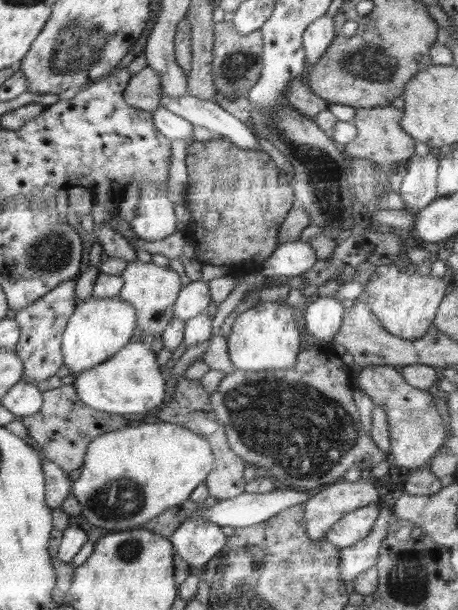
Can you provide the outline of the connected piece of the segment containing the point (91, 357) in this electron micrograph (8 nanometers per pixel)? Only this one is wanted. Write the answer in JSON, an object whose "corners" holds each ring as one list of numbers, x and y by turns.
{"corners":[[88,298,77,304,61,337,61,354,64,365,72,375,77,376,118,353,132,339,132,331,137,326,134,306,118,298]]}

